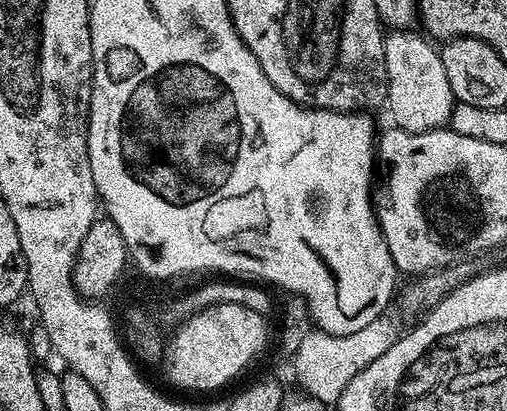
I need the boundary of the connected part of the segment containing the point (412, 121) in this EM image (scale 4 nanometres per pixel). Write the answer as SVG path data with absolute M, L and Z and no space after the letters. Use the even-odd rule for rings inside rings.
M392 31L384 38L384 66L388 80L386 110L392 116L391 124L395 128L411 133L447 126L452 119L454 104L450 79L446 79L446 67L442 67L439 48L417 33Z

